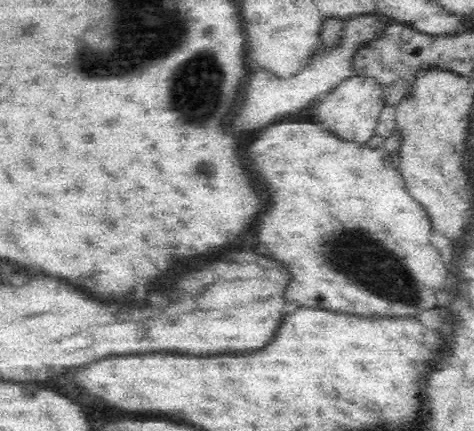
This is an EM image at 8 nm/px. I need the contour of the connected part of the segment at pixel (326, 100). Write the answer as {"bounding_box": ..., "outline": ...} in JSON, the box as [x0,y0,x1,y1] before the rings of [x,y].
{"bounding_box":[314,73,387,143],"outline":[[[355,73],[329,88],[314,104],[316,114],[325,122],[324,127],[329,133],[344,140],[365,143],[374,136],[380,110],[387,103],[383,97],[383,89],[375,78]]]}

